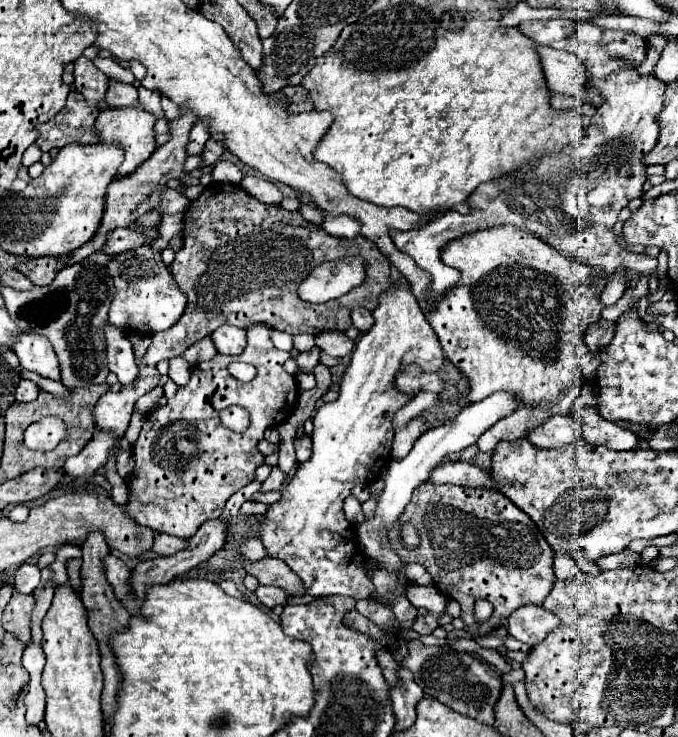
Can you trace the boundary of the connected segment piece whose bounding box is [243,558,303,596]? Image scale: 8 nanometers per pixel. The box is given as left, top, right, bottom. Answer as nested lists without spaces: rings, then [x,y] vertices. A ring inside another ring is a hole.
[[[265,558],[261,562],[243,562],[245,570],[253,574],[261,584],[271,584],[277,588],[283,588],[287,594],[303,596],[301,580],[289,570],[289,566],[277,558]]]

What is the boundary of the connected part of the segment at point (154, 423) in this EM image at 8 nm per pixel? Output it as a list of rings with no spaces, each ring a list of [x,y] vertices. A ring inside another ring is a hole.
[[[251,324],[247,328],[247,346],[241,354],[237,356],[217,354],[213,360],[197,364],[191,370],[191,380],[185,386],[177,388],[175,398],[171,398],[165,406],[145,416],[143,430],[133,446],[135,468],[127,478],[129,488],[127,512],[137,524],[147,526],[157,534],[163,532],[187,540],[199,530],[203,522],[219,518],[229,496],[247,486],[255,478],[255,468],[263,462],[263,454],[257,450],[257,442],[263,438],[265,428],[285,422],[297,408],[299,392],[295,378],[283,370],[283,364],[289,358],[291,358],[289,352],[277,350],[273,346],[271,328],[267,328],[265,324]],[[235,360],[253,364],[257,368],[257,374],[251,382],[239,382],[227,372],[229,362]],[[227,406],[241,406],[249,412],[251,424],[245,432],[233,432],[221,422],[219,412],[225,410]]]

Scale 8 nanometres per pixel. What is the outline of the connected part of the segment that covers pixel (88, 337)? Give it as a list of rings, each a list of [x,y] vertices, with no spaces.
[[[79,262],[63,268],[57,278],[43,288],[15,290],[1,286],[9,316],[23,332],[45,336],[61,364],[61,382],[69,388],[103,384],[107,380],[107,356],[103,328],[109,314],[109,304],[115,294],[113,280],[105,274],[103,266],[93,262]]]

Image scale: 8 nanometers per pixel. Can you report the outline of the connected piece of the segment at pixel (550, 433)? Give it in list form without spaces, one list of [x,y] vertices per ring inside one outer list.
[[[569,414],[551,416],[543,426],[529,434],[529,442],[537,448],[563,448],[581,438],[581,426]]]

